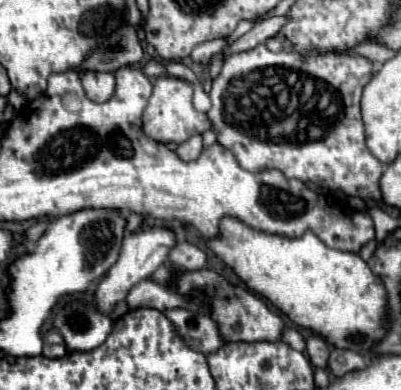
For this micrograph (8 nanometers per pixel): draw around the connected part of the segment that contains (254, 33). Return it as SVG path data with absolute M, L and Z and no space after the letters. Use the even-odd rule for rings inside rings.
M272 16L272 18L266 18L266 20L260 20L252 26L252 30L248 34L244 34L242 38L238 38L236 42L228 42L222 50L224 50L224 56L230 56L234 52L242 52L242 50L250 50L254 48L256 44L262 44L266 42L268 38L272 38L274 34L278 34L284 24L288 22L286 16Z

